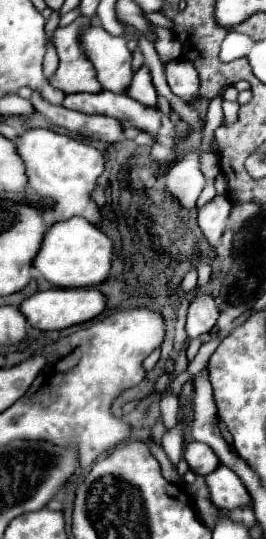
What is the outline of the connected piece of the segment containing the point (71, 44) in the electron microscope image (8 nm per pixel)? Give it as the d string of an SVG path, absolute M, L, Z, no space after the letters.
M80 16L70 26L60 26L52 32L52 46L58 54L58 68L48 82L64 94L100 92L100 84L96 84L96 72L86 56L80 54L78 44L80 30L90 22L90 18Z

